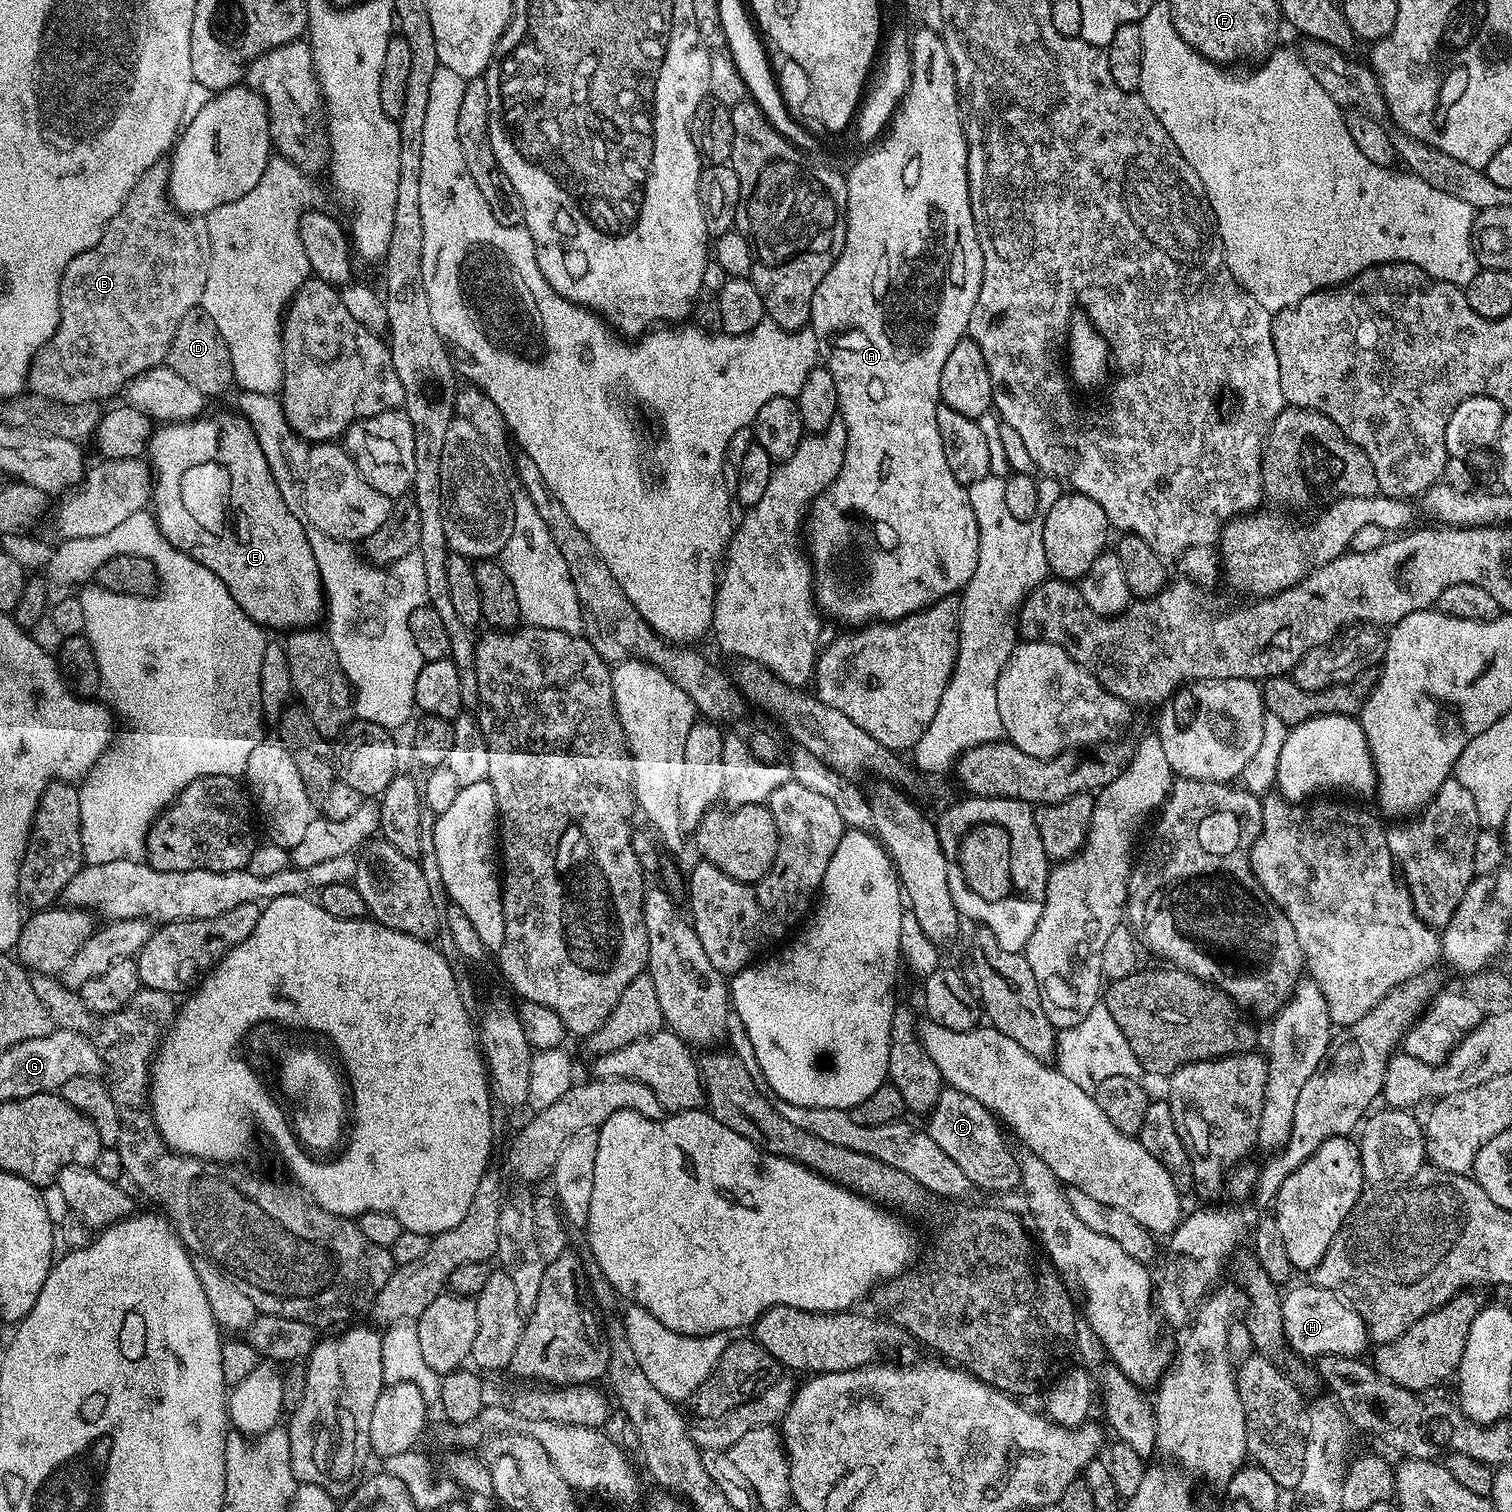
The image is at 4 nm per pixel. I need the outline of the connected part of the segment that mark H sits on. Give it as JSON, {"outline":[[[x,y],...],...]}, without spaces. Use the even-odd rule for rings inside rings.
{"outline":[[[1305,1282],[1305,1284],[1297,1283],[1295,1286],[1289,1287],[1283,1293],[1280,1305],[1282,1306],[1282,1322],[1284,1323],[1284,1338],[1287,1347],[1293,1348],[1300,1358],[1319,1358],[1322,1356],[1354,1356],[1359,1357],[1360,1352],[1367,1344],[1370,1344],[1368,1327],[1364,1324],[1364,1319],[1356,1311],[1353,1305],[1345,1302],[1336,1293],[1326,1290],[1322,1286]]]}

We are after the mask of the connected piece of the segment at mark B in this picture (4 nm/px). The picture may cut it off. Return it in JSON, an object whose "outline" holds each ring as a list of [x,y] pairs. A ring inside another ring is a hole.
{"outline":[[[164,162],[152,163],[138,178],[134,190],[126,198],[122,210],[114,214],[114,218],[106,226],[102,238],[93,248],[78,254],[70,262],[70,266],[64,268],[62,282],[60,283],[60,321],[54,330],[54,334],[38,350],[38,354],[28,367],[27,387],[40,396],[45,396],[58,402],[77,404],[78,402],[99,401],[99,396],[110,396],[114,392],[123,393],[138,374],[142,374],[151,368],[161,367],[167,361],[168,351],[174,342],[174,334],[178,330],[178,322],[190,314],[190,310],[201,307],[200,299],[206,290],[206,278],[210,270],[210,234],[207,223],[198,216],[185,216],[177,211],[168,198],[168,165]]]}

